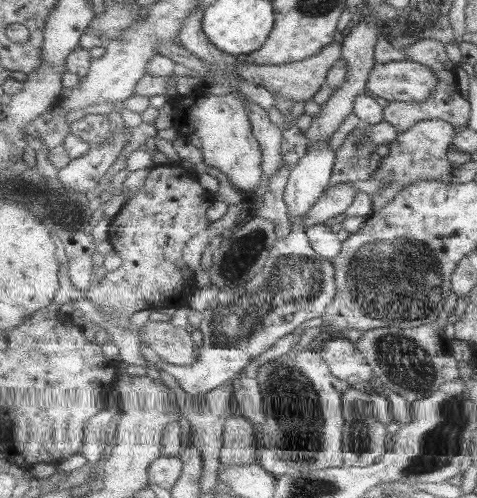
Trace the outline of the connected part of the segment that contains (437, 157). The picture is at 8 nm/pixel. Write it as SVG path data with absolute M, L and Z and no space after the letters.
M443 119L425 120L416 123L409 131L400 133L390 144L389 154L383 158L381 167L375 170L370 179L388 179L386 185L372 193L371 213L383 211L406 188L419 181L453 182L454 167L448 154L458 129Z

